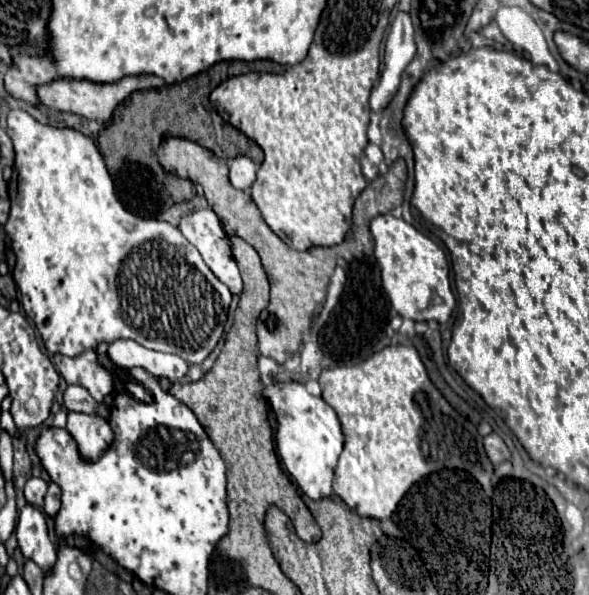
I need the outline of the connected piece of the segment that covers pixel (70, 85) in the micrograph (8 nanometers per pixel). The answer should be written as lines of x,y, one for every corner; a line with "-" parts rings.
135,75
135,77
125,77
117,83
111,85
99,85
99,83
91,83
91,81
73,81
73,79
57,79
51,81
43,87
39,87
39,99
45,107
57,109
57,111
67,111
67,113
75,113
81,115
85,119
93,119
93,121
109,121
115,107
129,97
133,91
141,91
141,89
157,89
163,85
161,77
155,75

